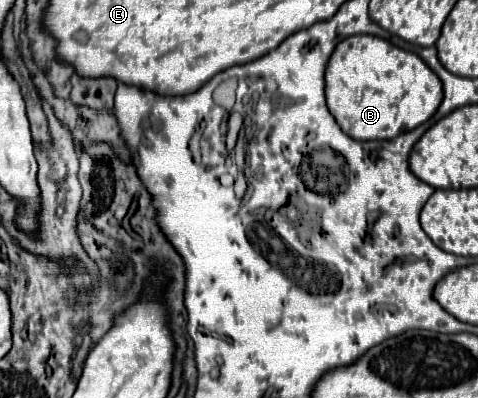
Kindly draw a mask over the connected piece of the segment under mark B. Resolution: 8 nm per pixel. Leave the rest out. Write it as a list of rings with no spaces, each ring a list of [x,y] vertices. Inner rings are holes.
[[[355,35],[337,43],[325,69],[327,107],[339,127],[357,141],[393,139],[425,123],[441,105],[441,81],[415,53],[373,35]]]

